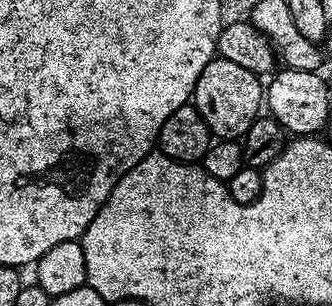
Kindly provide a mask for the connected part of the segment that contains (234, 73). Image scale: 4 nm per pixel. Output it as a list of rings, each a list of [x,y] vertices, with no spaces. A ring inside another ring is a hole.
[[[216,56],[206,65],[204,72],[200,72],[200,80],[196,80],[192,105],[198,109],[204,124],[208,124],[215,139],[241,139],[263,113],[263,79],[257,74],[248,72],[248,68],[240,68],[240,64],[232,64],[232,60]]]

